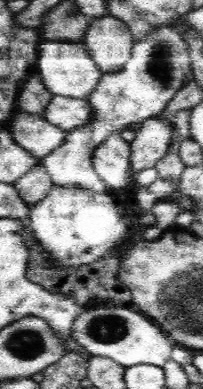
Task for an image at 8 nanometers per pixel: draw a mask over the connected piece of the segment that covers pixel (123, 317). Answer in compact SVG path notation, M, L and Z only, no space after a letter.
M118 306L84 308L73 323L72 338L91 356L108 357L124 367L148 364L164 368L171 360L171 354L176 345L174 339L152 323L150 317L140 315L134 307Z

